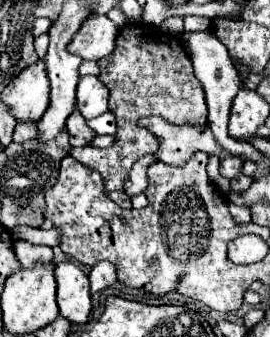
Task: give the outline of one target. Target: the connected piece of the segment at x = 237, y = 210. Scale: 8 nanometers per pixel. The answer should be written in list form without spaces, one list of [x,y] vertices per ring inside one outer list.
[[[229,203],[229,213],[233,217],[235,223],[249,223],[251,221],[251,213],[249,213],[249,207],[245,205],[235,205],[235,203]]]

